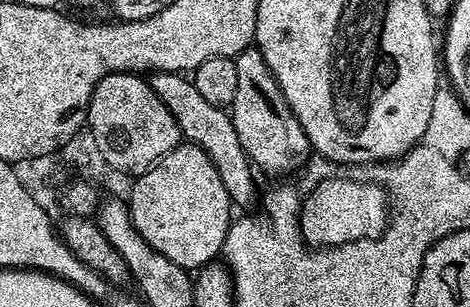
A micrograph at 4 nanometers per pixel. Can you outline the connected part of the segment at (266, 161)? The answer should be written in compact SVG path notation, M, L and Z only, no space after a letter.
M257 47L241 51L234 58L237 67L237 95L233 95L229 114L245 155L256 170L298 174L306 166L313 150L301 123L297 123L289 103L285 103L285 95L273 71L269 71Z

